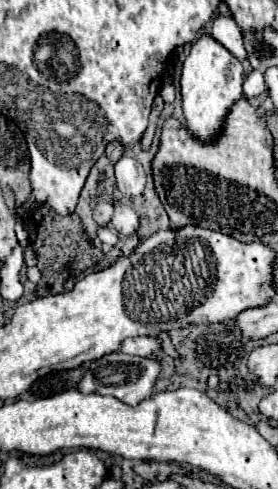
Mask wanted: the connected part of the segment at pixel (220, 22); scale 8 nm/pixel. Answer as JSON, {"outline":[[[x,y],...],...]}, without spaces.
{"outline":[[[216,16],[212,22],[212,38],[216,42],[220,42],[230,54],[234,54],[236,58],[246,58],[246,50],[242,44],[242,32],[238,28],[238,24],[232,18],[222,18]]]}

